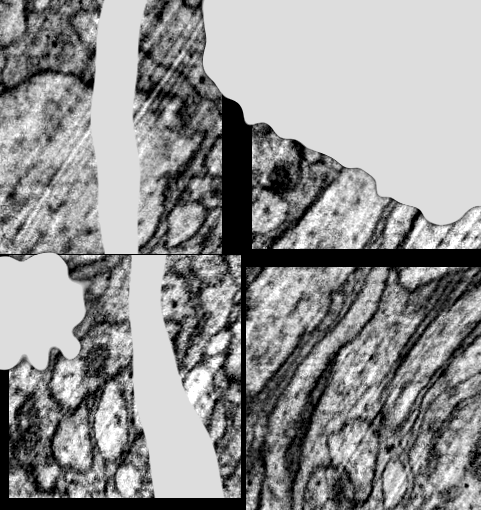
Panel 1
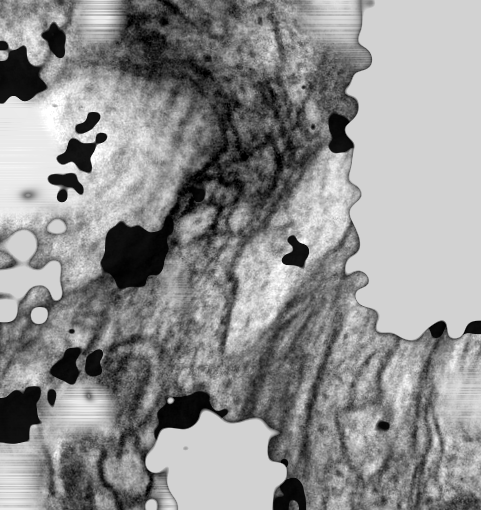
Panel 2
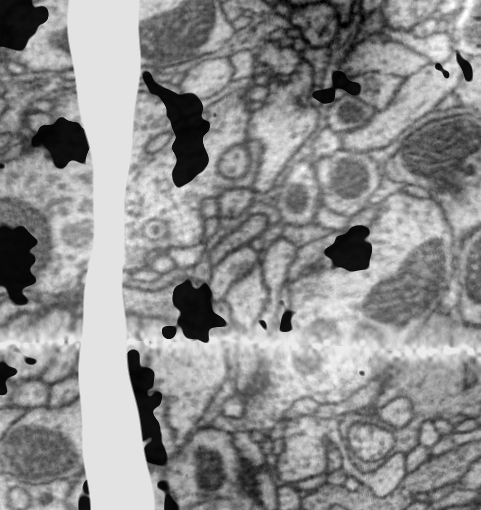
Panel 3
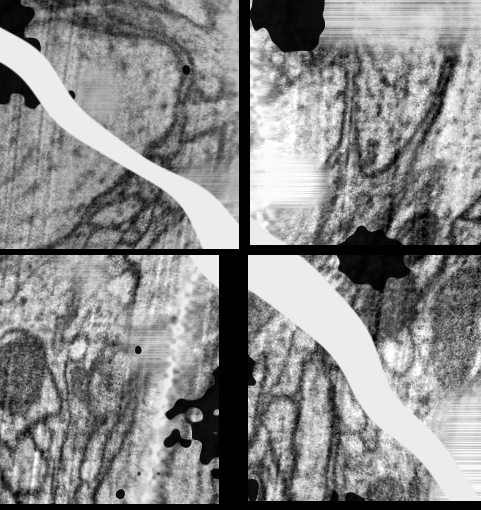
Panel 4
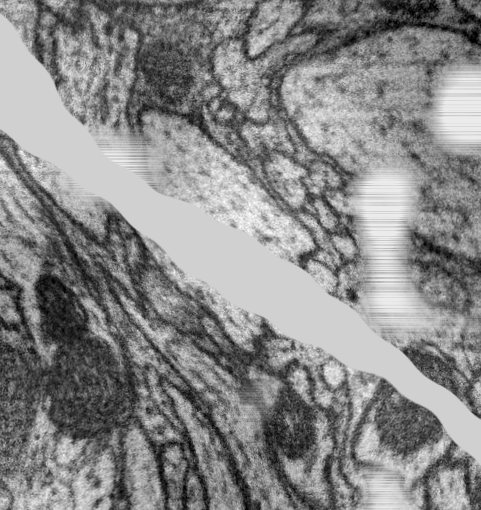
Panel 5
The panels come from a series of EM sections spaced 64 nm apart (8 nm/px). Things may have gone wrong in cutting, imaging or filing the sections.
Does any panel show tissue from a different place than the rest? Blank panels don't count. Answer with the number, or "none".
3

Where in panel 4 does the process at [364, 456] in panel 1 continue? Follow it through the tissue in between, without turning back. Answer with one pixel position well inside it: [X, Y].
[281, 419]

